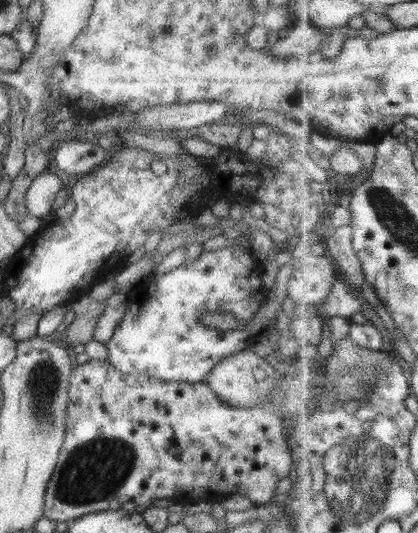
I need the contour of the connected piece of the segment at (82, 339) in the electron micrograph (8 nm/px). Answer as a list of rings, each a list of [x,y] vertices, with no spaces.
[[[81,293],[79,299],[69,304],[68,307],[73,310],[75,320],[71,325],[60,328],[55,339],[67,348],[85,345],[92,339],[96,320],[101,316],[105,302],[95,302],[89,299],[87,293]]]

